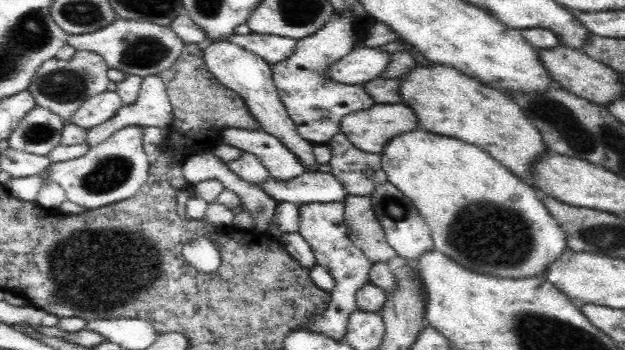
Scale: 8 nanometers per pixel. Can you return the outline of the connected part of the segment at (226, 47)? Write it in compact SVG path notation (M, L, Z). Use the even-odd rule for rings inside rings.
M211 42L202 45L204 50L204 64L212 76L221 82L228 90L239 94L246 103L252 117L260 124L261 130L275 136L292 154L298 157L306 171L318 171L316 159L313 155L312 142L306 141L298 135L294 122L287 114L285 106L280 101L278 89L272 79L271 64L260 56L233 44L232 42Z

